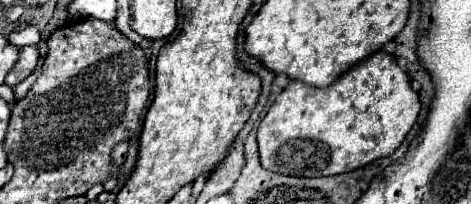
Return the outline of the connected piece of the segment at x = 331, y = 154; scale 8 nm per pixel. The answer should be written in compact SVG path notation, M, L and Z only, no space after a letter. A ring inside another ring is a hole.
M376 51L352 69L342 73L328 87L312 87L302 81L290 85L274 99L266 117L258 125L258 151L262 167L294 177L324 177L354 171L374 159L392 155L406 133L412 129L420 113L418 93L410 85L408 73L398 65L396 57L386 51Z

